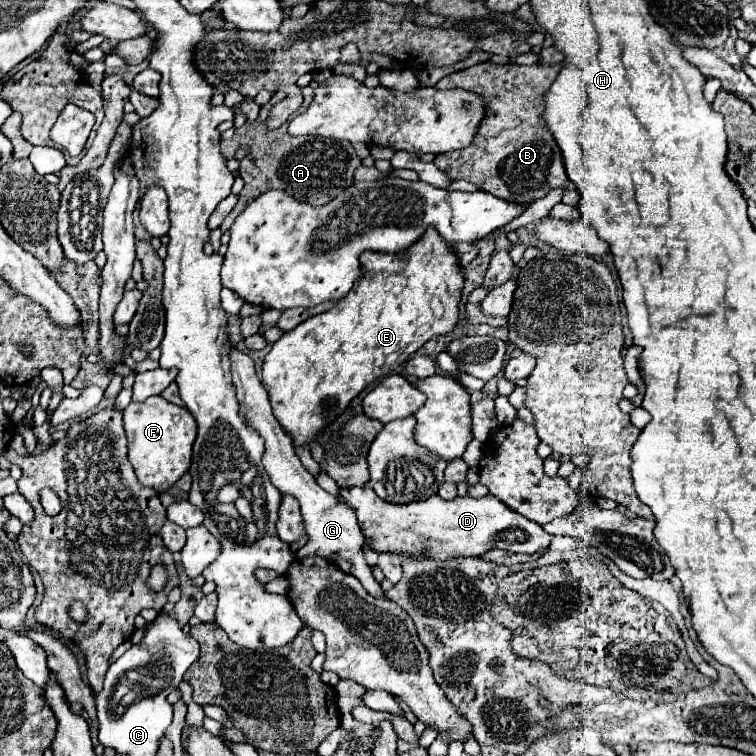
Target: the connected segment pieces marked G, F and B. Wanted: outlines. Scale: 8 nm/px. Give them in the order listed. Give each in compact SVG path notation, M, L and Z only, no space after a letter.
M231 350L231 372L233 372L233 384L237 390L237 400L241 404L241 412L247 416L249 424L265 438L265 454L263 454L263 466L271 478L271 482L279 488L281 494L291 494L299 500L301 504L301 516L303 516L303 524L307 528L307 544L295 552L297 558L303 556L329 556L333 552L337 552L343 560L351 562L351 574L355 574L355 578L363 584L363 588L369 594L375 594L375 598L385 598L385 592L381 590L379 582L375 582L373 574L371 574L371 566L365 562L363 558L363 546L365 546L365 538L359 530L355 512L347 506L343 506L335 496L331 496L329 492L325 492L313 478L313 474L309 474L305 470L305 466L301 464L301 460L295 454L293 448L293 440L285 434L285 430L281 428L281 424L277 422L277 418L271 412L271 404L269 404L269 396L267 390L263 388L261 380L255 374L255 366L253 360L249 356L245 356L239 350Z
M151 396L143 404L131 402L123 410L123 420L129 440L129 462L139 482L159 492L171 488L191 466L191 448L197 436L195 418L187 408L175 406L163 396Z
M481 62L441 78L435 84L437 90L463 88L479 94L485 100L485 116L473 142L467 148L437 154L433 160L435 166L453 180L463 178L481 186L481 190L517 204L531 204L547 196L553 188L569 186L561 150L543 120L545 92L555 82L561 66L563 64L495 66L491 62Z

